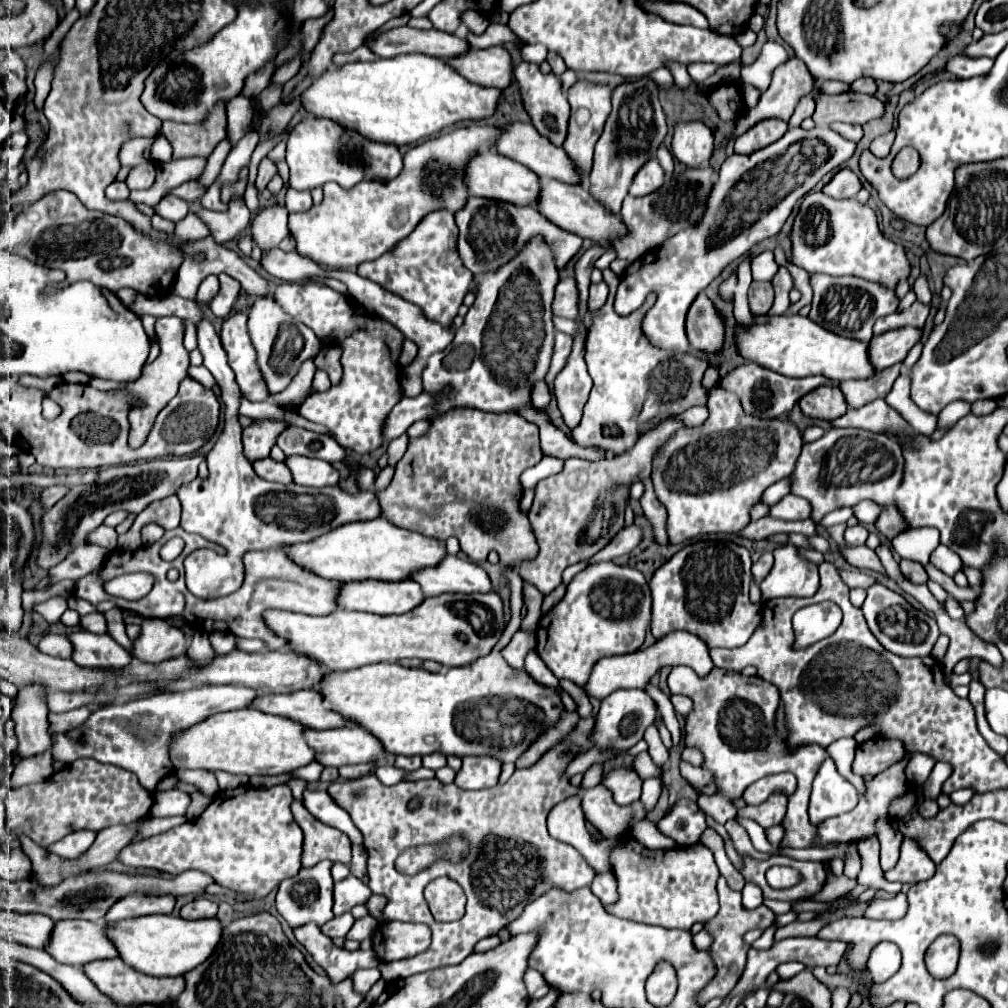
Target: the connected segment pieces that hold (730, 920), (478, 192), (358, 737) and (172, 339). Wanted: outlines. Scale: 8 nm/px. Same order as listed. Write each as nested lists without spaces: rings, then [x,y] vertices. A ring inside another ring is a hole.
[[[719,880],[717,892],[719,892],[719,900],[721,900],[721,910],[705,926],[713,934],[713,944],[711,944],[709,950],[711,950],[713,960],[717,964],[717,976],[697,996],[697,1002],[701,1002],[701,1004],[707,1004],[711,998],[725,998],[733,990],[733,986],[739,982],[739,978],[743,974],[743,968],[745,968],[747,950],[749,950],[749,946],[743,942],[743,934],[747,930],[766,930],[773,924],[773,920],[775,920],[775,914],[769,908],[765,908],[765,906],[761,906],[757,910],[743,908],[743,904],[741,904],[741,892],[733,892],[729,886],[725,886],[725,880]]]
[[[481,152],[477,154],[477,158],[469,162],[467,184],[469,184],[471,196],[501,200],[501,202],[509,202],[515,206],[535,206],[537,208],[539,194],[541,194],[541,178],[533,174],[533,170],[529,170],[527,166],[521,166],[519,162],[505,158],[503,154],[495,154],[495,152]]]
[[[345,726],[345,728],[335,728],[335,730],[307,730],[305,738],[309,742],[309,746],[317,752],[317,762],[321,762],[323,766],[347,766],[347,764],[365,764],[365,762],[373,762],[377,764],[383,756],[385,750],[379,746],[377,738],[373,738],[373,734],[369,734],[369,730],[361,730],[359,726]]]
[[[165,316],[155,322],[155,334],[159,340],[159,356],[143,368],[143,374],[139,380],[129,382],[121,386],[121,392],[127,392],[133,396],[137,402],[131,406],[129,412],[129,422],[131,422],[131,434],[129,434],[129,446],[141,446],[145,442],[145,436],[149,434],[153,426],[153,418],[157,416],[157,410],[165,408],[167,402],[177,394],[179,382],[187,376],[189,368],[189,352],[183,348],[183,322],[175,316]]]

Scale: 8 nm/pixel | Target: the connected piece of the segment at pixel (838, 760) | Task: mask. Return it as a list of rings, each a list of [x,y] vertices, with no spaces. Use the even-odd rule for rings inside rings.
[[[839,738],[839,740],[835,740],[833,744],[827,746],[827,752],[833,758],[837,770],[841,770],[841,774],[847,780],[851,780],[851,784],[855,784],[859,792],[863,792],[863,778],[859,774],[855,774],[853,768],[851,768],[853,766],[855,748],[857,748],[855,738]]]

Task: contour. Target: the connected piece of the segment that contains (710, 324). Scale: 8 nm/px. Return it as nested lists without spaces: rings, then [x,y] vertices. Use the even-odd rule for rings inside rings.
[[[701,292],[687,312],[687,338],[695,350],[717,352],[723,344],[723,320],[711,300]]]

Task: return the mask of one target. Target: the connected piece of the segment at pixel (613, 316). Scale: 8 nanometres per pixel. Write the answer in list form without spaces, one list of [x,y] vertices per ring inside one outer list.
[[[603,270],[603,280],[609,286],[609,298],[601,310],[593,314],[593,326],[585,340],[585,362],[593,378],[591,396],[583,408],[581,424],[571,432],[573,440],[581,446],[601,446],[611,454],[631,450],[643,434],[653,430],[659,422],[679,416],[691,406],[707,404],[709,390],[703,386],[703,374],[709,360],[679,350],[661,350],[645,338],[641,322],[651,310],[655,296],[651,294],[645,304],[629,316],[619,316],[613,308],[619,276],[613,270]]]

